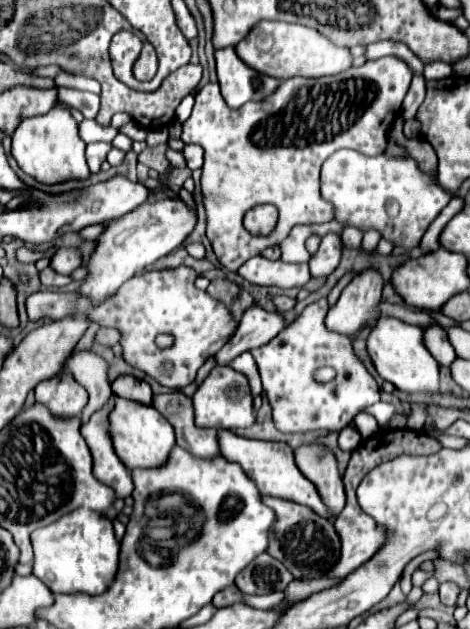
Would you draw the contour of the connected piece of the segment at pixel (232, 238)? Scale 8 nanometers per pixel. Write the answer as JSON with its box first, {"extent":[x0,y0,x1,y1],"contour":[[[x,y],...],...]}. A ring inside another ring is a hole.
{"extent":[182,57,412,271],"contour":[[[382,57],[378,61],[366,61],[362,67],[354,67],[354,69],[346,69],[346,73],[338,73],[338,75],[332,75],[332,77],[318,77],[318,79],[306,79],[306,77],[292,77],[292,79],[286,79],[280,83],[280,87],[272,93],[272,97],[266,97],[264,101],[250,101],[246,103],[244,107],[240,109],[230,109],[226,105],[226,101],[222,99],[220,95],[220,87],[218,83],[208,83],[204,85],[198,93],[196,93],[196,105],[192,109],[192,115],[184,121],[184,129],[182,129],[182,141],[184,143],[196,143],[204,149],[204,167],[202,167],[202,193],[204,193],[204,205],[206,205],[206,215],[208,215],[208,231],[206,231],[206,237],[210,239],[212,243],[212,249],[214,249],[214,255],[218,257],[218,261],[228,269],[228,271],[238,271],[238,267],[248,261],[250,257],[256,257],[260,255],[266,247],[274,247],[274,245],[280,245],[280,241],[284,241],[290,233],[292,227],[296,225],[314,225],[314,223],[326,223],[326,221],[332,221],[332,205],[328,205],[328,201],[322,199],[320,195],[320,167],[322,163],[332,155],[336,153],[338,149],[356,149],[358,153],[364,153],[368,157],[376,157],[380,153],[384,153],[386,149],[386,133],[388,133],[388,127],[394,123],[394,119],[400,115],[400,105],[402,105],[402,99],[410,87],[410,81],[412,81],[412,69],[402,61],[402,59],[396,59],[396,57]],[[262,203],[274,203],[280,211],[280,217],[278,217],[278,225],[274,229],[274,233],[270,237],[258,237],[258,235],[250,235],[242,223],[244,219],[244,213],[256,205],[262,205]]]}

